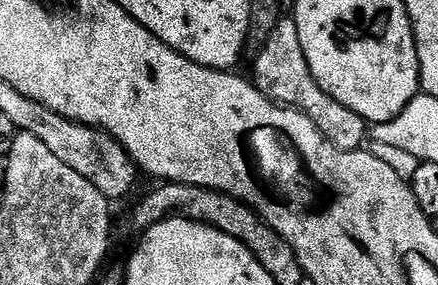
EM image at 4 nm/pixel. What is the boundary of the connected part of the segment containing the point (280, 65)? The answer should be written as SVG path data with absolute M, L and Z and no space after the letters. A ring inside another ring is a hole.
M283 16L278 22L278 26L272 31L272 35L268 35L266 41L261 42L258 58L254 61L254 77L258 89L262 94L271 101L283 106L300 109L308 115L308 119L312 119L312 123L316 123L316 127L325 137L330 140L337 149L361 149L364 142L362 140L368 137L368 123L360 115L356 115L356 111L348 111L348 107L344 107L344 103L336 103L336 99L332 99L332 95L328 95L318 86L316 79L312 79L310 68L308 67L308 59L304 59L304 47L300 47L300 31L296 31L296 23L293 16Z

